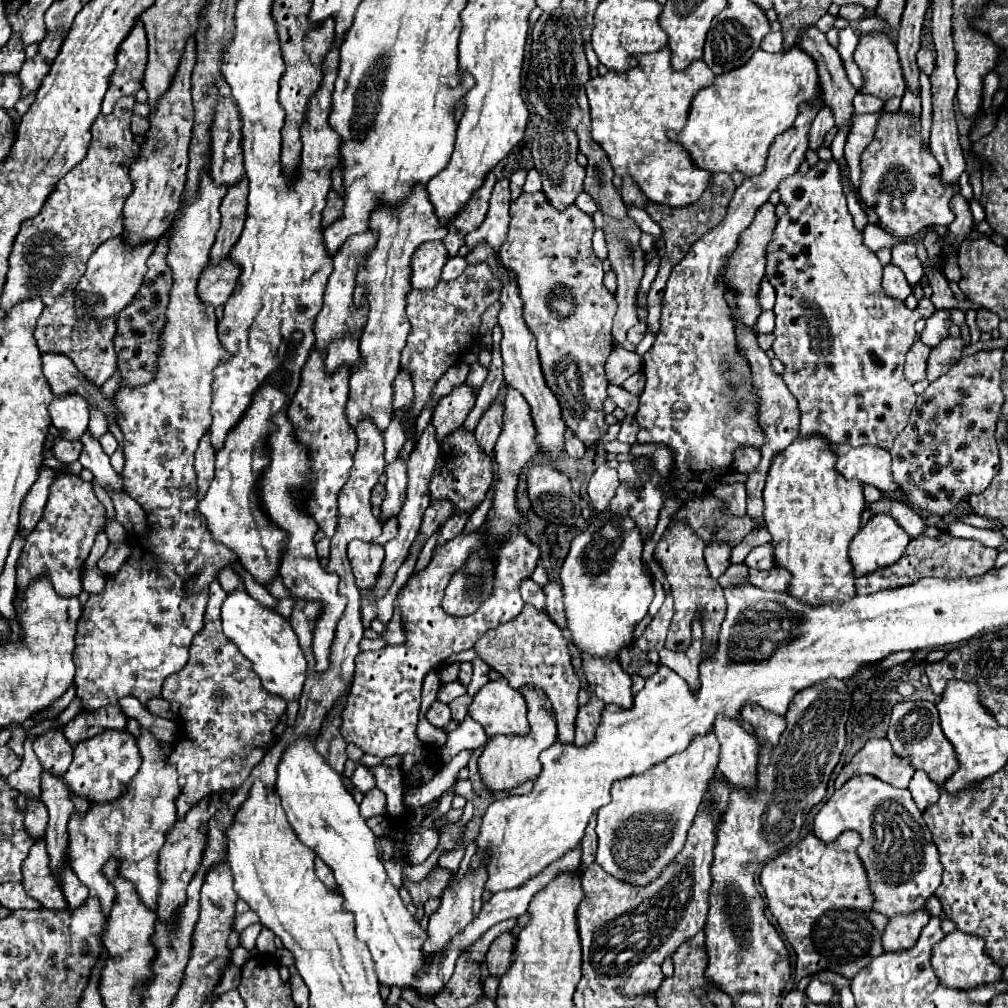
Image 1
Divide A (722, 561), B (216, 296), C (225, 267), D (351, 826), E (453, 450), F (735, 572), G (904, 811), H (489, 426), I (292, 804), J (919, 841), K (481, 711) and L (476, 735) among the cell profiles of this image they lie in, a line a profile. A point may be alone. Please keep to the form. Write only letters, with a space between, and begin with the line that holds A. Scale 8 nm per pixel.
A
B C
D I
E
F
G J
H
K
L

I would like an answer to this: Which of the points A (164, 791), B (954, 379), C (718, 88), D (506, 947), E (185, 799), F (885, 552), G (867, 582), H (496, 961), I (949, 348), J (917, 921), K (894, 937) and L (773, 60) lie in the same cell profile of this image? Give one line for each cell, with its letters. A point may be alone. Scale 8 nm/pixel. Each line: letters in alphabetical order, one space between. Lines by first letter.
A
B
C L
D H
E
F
G
I
J K

